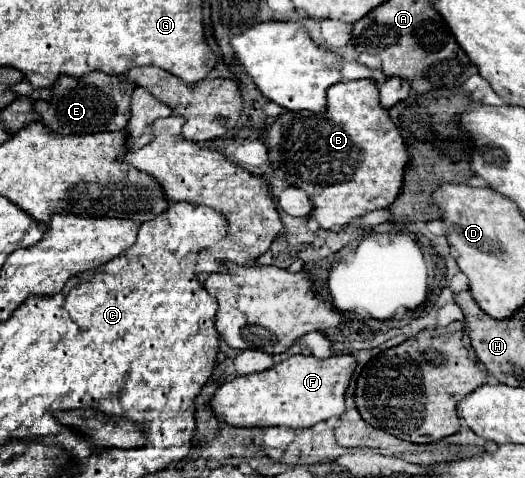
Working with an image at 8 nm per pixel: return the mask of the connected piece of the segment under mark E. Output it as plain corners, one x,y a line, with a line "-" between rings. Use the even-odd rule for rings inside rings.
92,71
84,77
60,77
52,87
50,101
36,101
34,111
40,115
40,123
54,135
94,135
104,131
122,131
130,117
130,97
134,85
126,83
126,75
106,75

